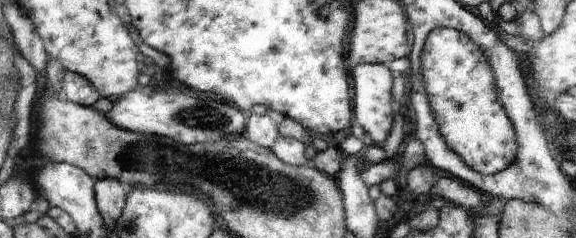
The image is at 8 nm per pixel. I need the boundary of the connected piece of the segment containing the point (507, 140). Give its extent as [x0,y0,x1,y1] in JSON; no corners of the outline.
[421,27,518,175]

